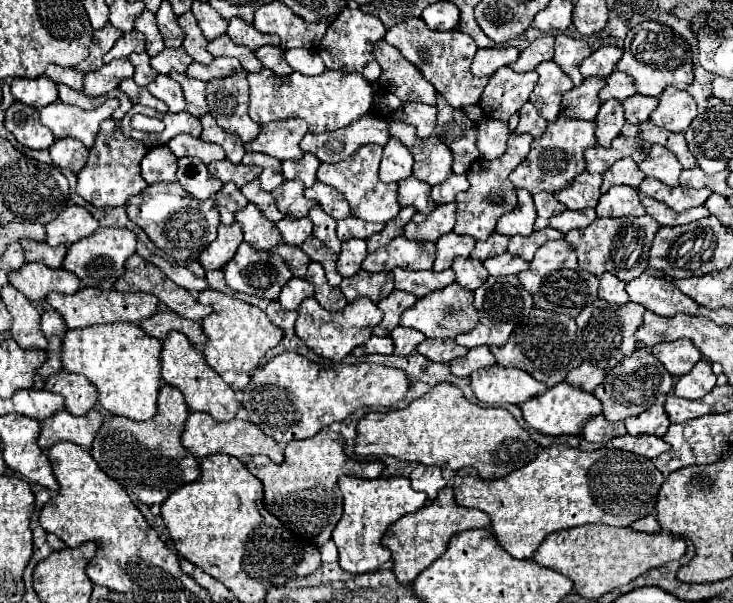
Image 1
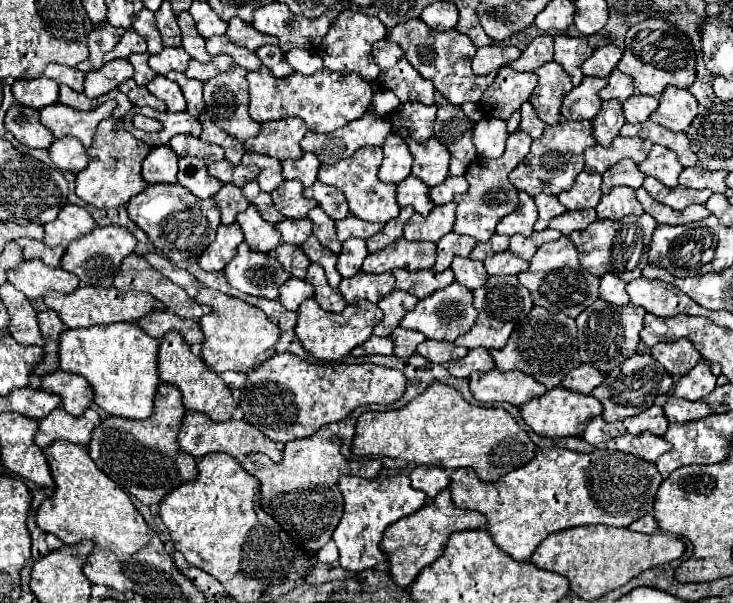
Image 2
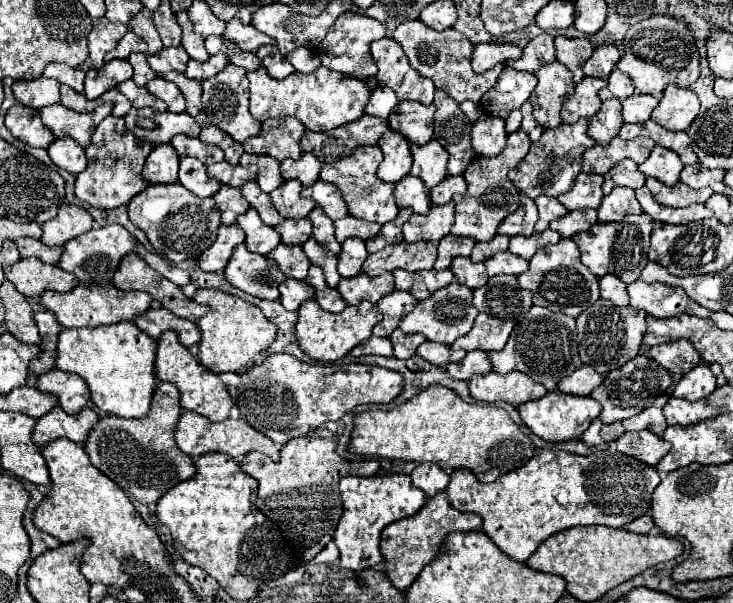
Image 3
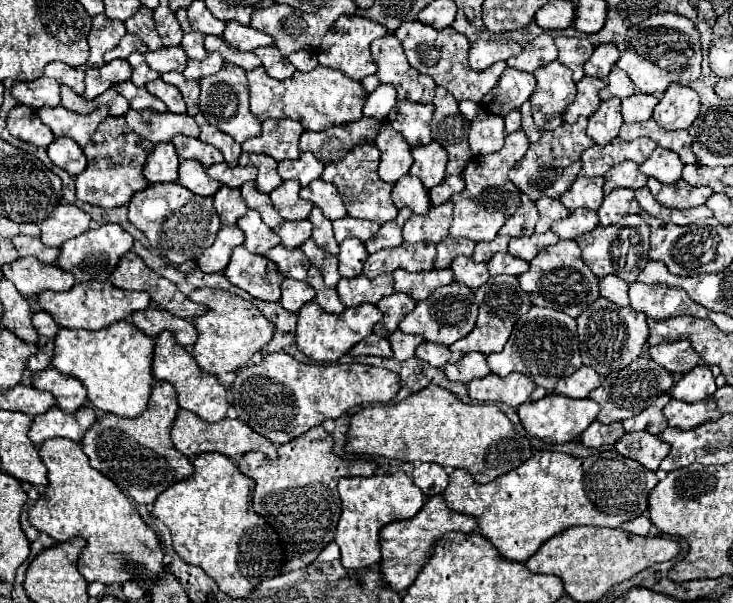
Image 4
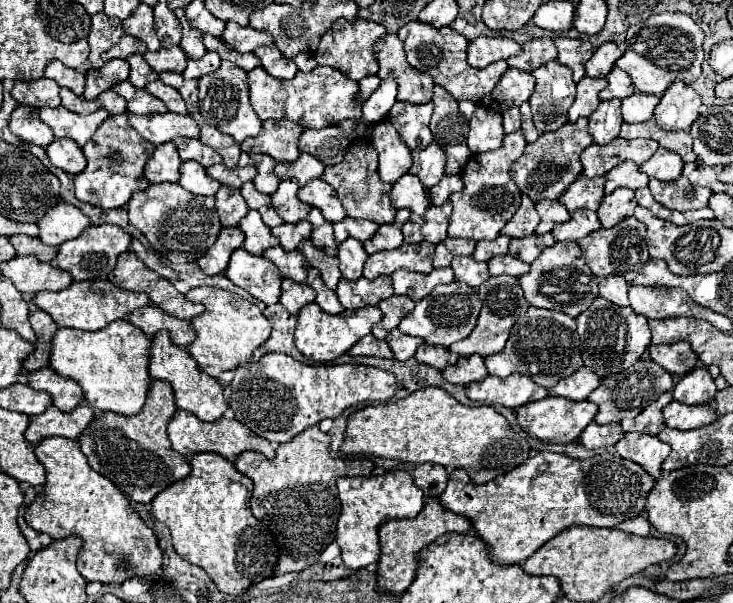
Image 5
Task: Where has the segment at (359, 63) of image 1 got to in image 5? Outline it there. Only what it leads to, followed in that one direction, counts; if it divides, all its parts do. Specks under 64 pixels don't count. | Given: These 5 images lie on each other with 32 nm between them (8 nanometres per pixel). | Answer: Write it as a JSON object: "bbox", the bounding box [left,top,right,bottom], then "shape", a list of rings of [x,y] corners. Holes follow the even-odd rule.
{"bbox":[314,20,386,80],"shape":[[[338,20],[334,22],[334,26],[322,36],[318,50],[314,54],[316,62],[320,66],[332,66],[344,74],[348,74],[350,80],[362,80],[364,76],[376,74],[378,72],[378,60],[374,54],[374,42],[386,32],[386,28],[382,28],[382,24],[376,22],[368,22],[368,20],[356,20],[356,22],[348,22],[348,20]]]}

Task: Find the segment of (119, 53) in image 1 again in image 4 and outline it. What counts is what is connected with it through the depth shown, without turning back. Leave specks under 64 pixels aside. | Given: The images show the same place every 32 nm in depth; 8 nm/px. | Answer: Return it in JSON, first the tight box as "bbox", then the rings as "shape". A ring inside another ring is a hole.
{"bbox":[104,34,148,62],"shape":[[[126,34],[116,48],[112,48],[112,50],[108,50],[108,52],[104,54],[104,62],[110,62],[110,60],[114,60],[114,58],[128,58],[132,52],[146,54],[148,48],[146,48],[146,44],[142,44],[142,40],[138,40],[138,36]]]}

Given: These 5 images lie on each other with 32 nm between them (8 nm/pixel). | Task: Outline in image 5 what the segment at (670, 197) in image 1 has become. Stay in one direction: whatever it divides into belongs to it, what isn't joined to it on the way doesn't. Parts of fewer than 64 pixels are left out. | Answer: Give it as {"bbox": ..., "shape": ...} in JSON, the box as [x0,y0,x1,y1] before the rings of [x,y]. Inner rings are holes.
{"bbox":[650,176,712,212],"shape":[[[680,176],[672,182],[650,178],[650,192],[662,206],[678,212],[698,210],[708,206],[708,198],[712,196],[712,190],[706,186],[696,186],[688,178]]]}

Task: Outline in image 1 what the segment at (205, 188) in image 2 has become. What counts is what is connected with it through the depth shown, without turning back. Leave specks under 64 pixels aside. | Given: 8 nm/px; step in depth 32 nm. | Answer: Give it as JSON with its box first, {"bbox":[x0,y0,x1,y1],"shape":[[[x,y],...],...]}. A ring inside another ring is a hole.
{"bbox":[176,158,222,200],"shape":[[[180,158],[176,176],[182,188],[186,188],[186,192],[190,192],[198,200],[206,200],[222,188],[222,182],[212,180],[206,164],[202,164],[202,160],[198,158]]]}

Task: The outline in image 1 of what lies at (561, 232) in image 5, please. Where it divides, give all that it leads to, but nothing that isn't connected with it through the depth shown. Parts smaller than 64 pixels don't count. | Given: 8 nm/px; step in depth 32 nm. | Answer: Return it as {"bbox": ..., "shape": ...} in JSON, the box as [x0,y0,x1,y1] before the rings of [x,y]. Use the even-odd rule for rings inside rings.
{"bbox":[550,208,596,234],"shape":[[[586,208],[582,212],[572,212],[572,210],[564,210],[558,216],[550,218],[550,226],[560,230],[562,234],[568,234],[574,228],[586,228],[588,224],[592,224],[596,220],[596,212],[594,208]]]}

